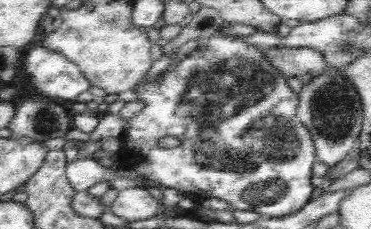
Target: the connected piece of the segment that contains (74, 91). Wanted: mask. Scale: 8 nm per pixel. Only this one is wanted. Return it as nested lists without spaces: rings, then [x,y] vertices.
[[[36,46],[24,54],[21,66],[30,90],[36,95],[71,103],[91,85],[78,65],[58,52]]]

